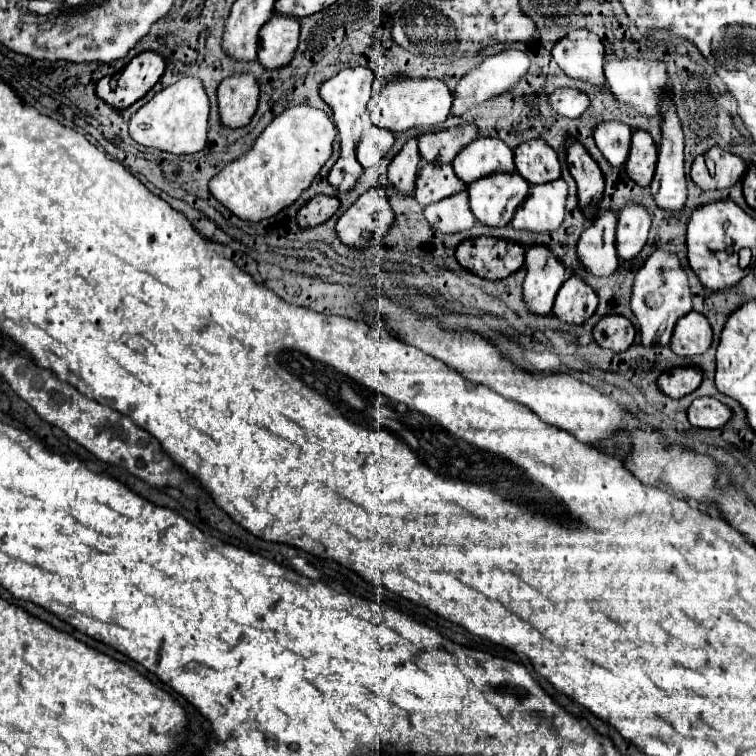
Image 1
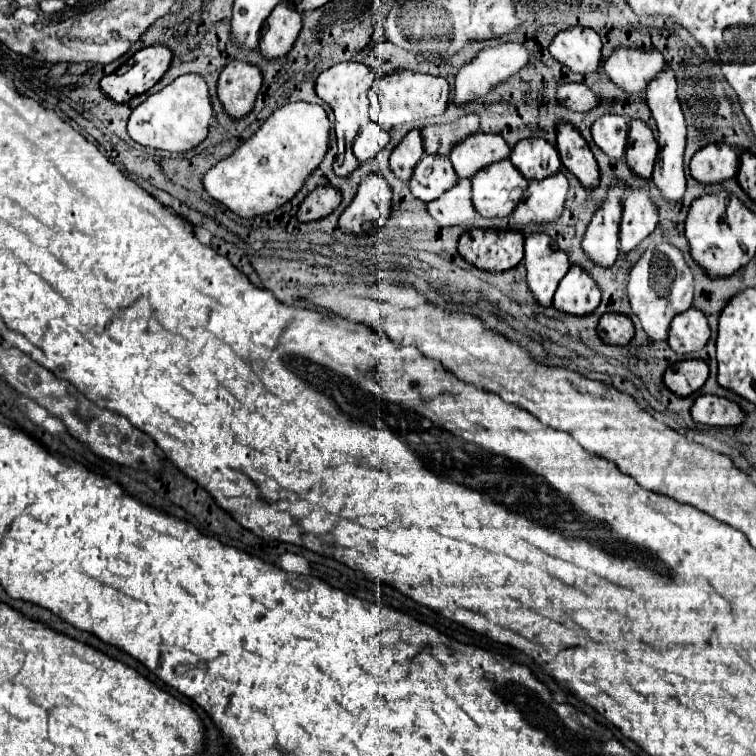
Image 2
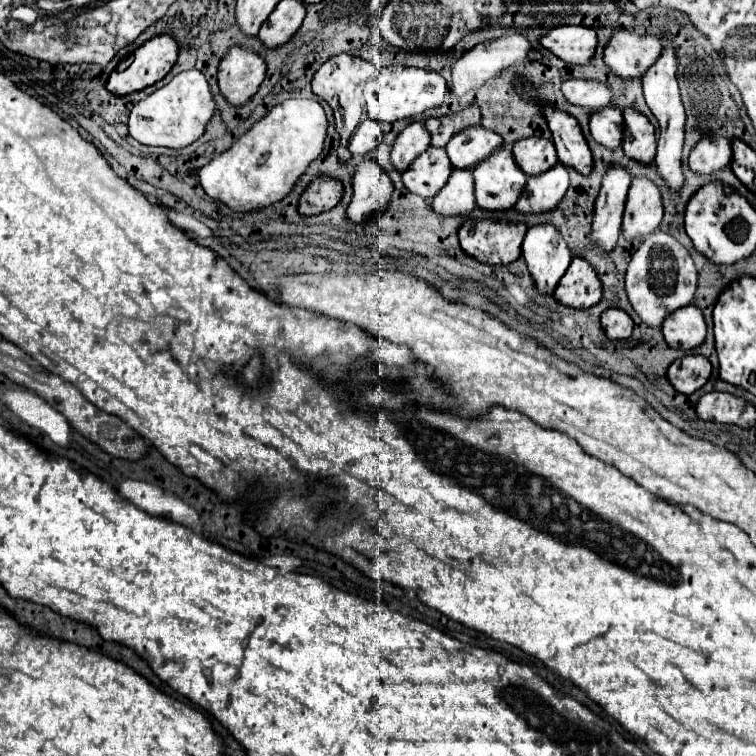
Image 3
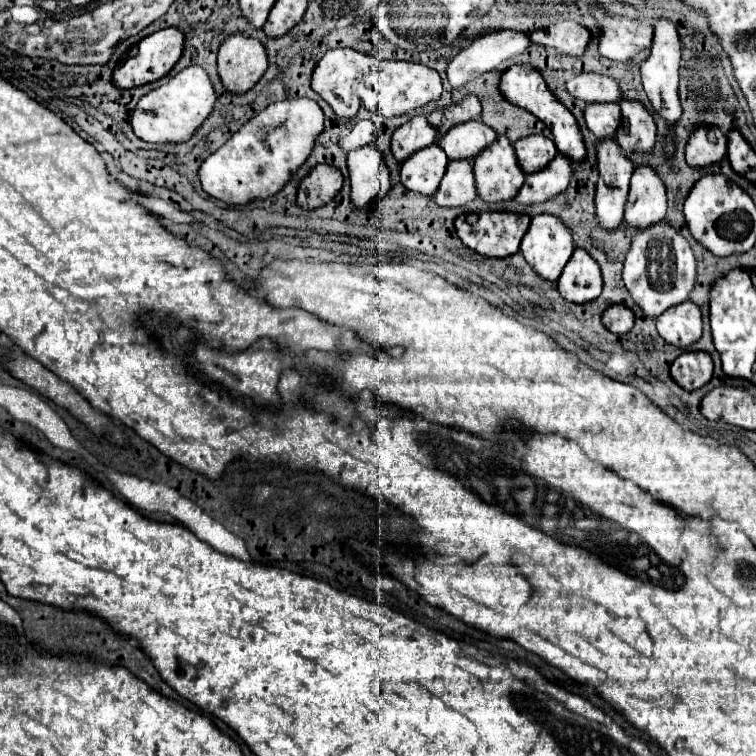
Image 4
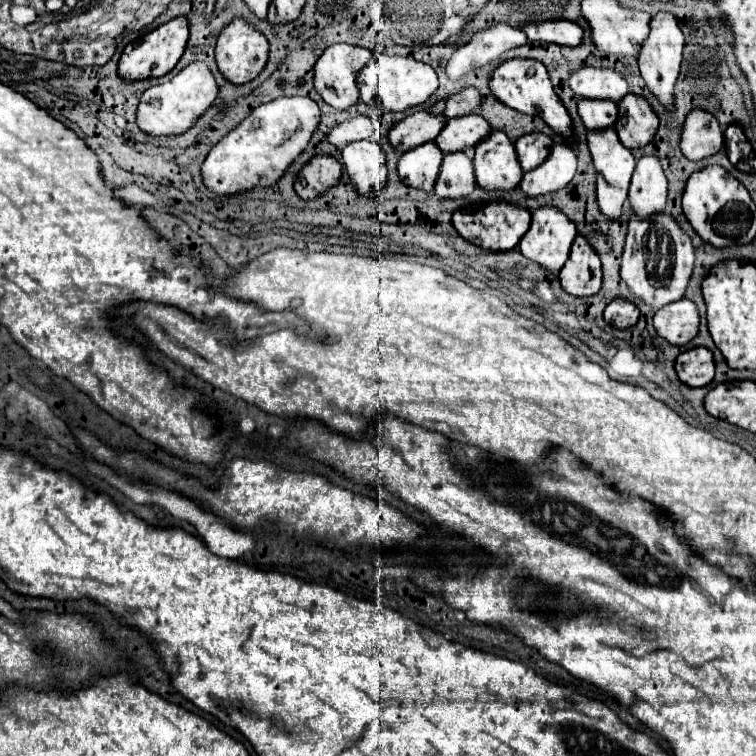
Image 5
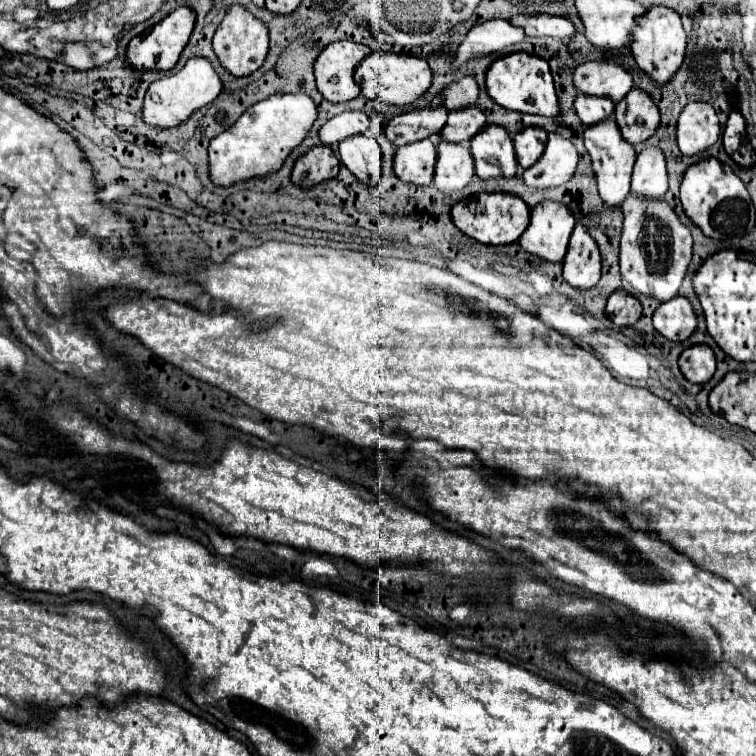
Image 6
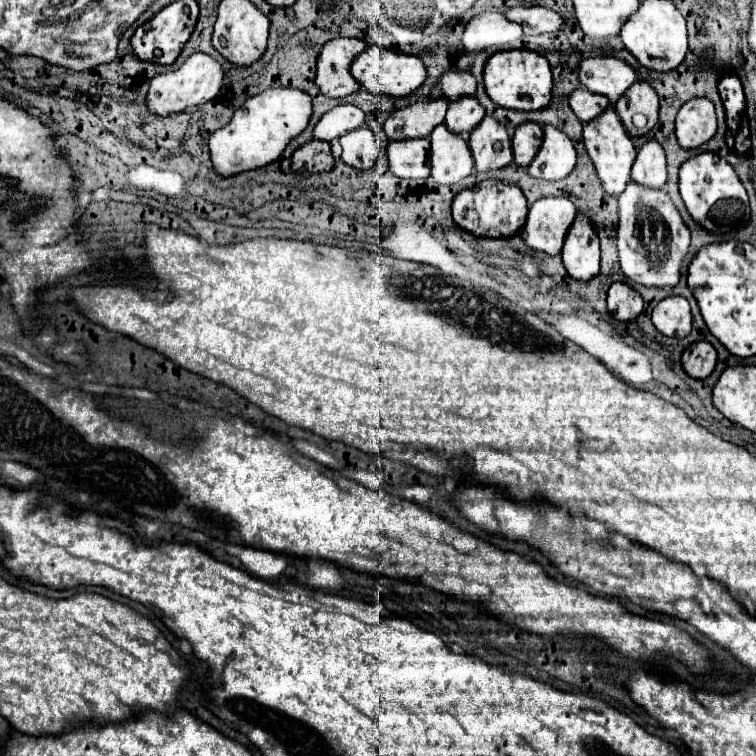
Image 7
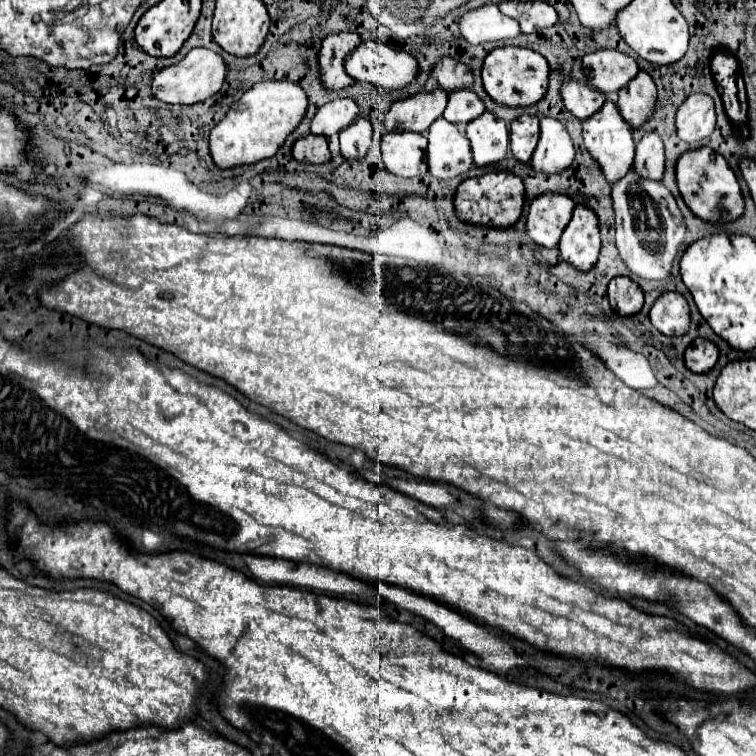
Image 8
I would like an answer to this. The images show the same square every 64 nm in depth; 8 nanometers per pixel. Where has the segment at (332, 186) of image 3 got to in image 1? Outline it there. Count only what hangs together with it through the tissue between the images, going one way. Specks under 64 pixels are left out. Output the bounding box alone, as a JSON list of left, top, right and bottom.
[296,194,340,228]

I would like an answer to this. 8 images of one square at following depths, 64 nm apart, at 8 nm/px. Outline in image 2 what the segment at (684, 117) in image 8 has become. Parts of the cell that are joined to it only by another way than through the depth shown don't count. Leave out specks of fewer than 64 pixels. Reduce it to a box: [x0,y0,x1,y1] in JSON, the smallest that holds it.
[690,142,738,182]

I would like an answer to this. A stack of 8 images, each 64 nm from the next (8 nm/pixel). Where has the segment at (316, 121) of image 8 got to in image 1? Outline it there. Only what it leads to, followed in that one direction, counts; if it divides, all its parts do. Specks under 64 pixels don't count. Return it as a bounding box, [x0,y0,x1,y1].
[356,126,394,168]

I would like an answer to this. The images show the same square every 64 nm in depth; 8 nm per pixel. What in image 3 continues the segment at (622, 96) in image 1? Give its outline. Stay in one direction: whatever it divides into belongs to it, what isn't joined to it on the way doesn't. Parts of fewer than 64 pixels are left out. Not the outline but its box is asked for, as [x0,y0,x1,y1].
[604,32,662,78]

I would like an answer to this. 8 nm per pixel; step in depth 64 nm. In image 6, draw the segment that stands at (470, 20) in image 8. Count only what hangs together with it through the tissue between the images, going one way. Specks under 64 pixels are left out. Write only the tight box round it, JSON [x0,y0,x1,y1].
[454,18,524,66]

